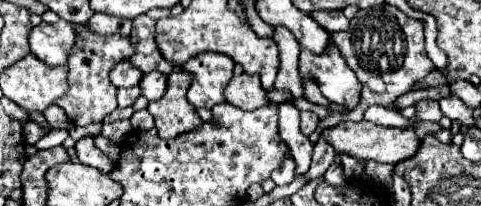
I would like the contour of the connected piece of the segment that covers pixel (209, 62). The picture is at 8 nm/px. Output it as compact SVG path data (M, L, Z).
M203 51L183 63L183 71L193 73L187 99L193 107L211 109L217 103L223 103L223 91L233 77L233 61L227 55Z

